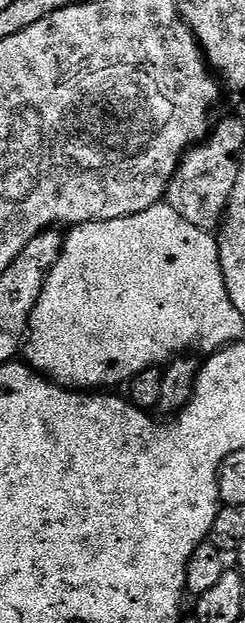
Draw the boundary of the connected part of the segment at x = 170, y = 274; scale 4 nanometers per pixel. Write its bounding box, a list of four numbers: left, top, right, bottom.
[22,202,228,389]

